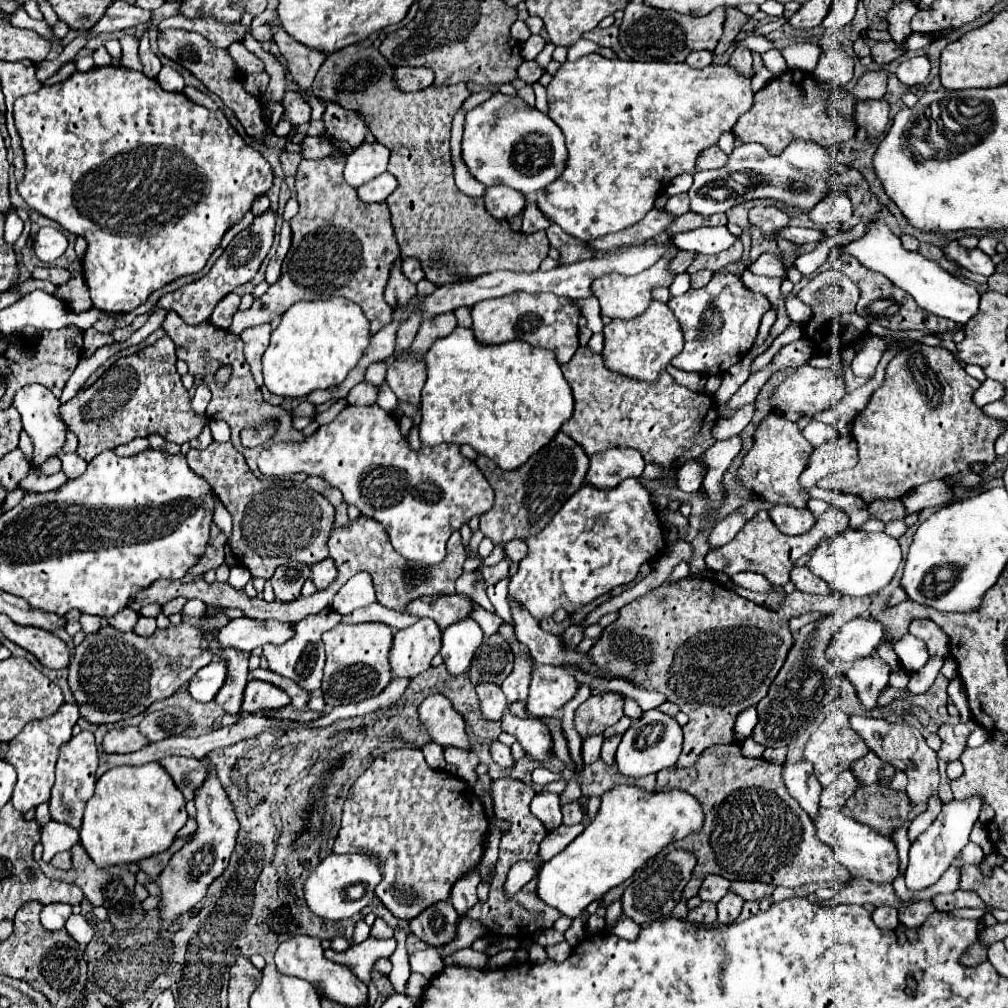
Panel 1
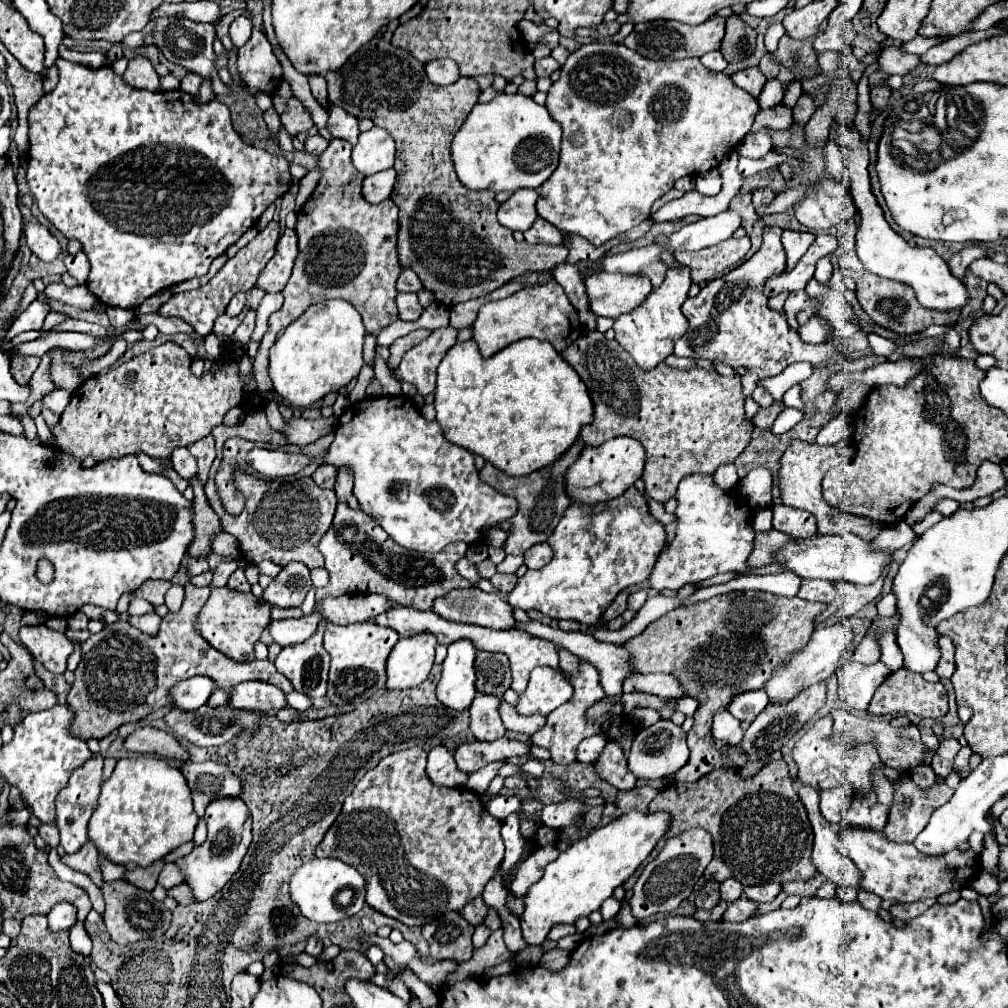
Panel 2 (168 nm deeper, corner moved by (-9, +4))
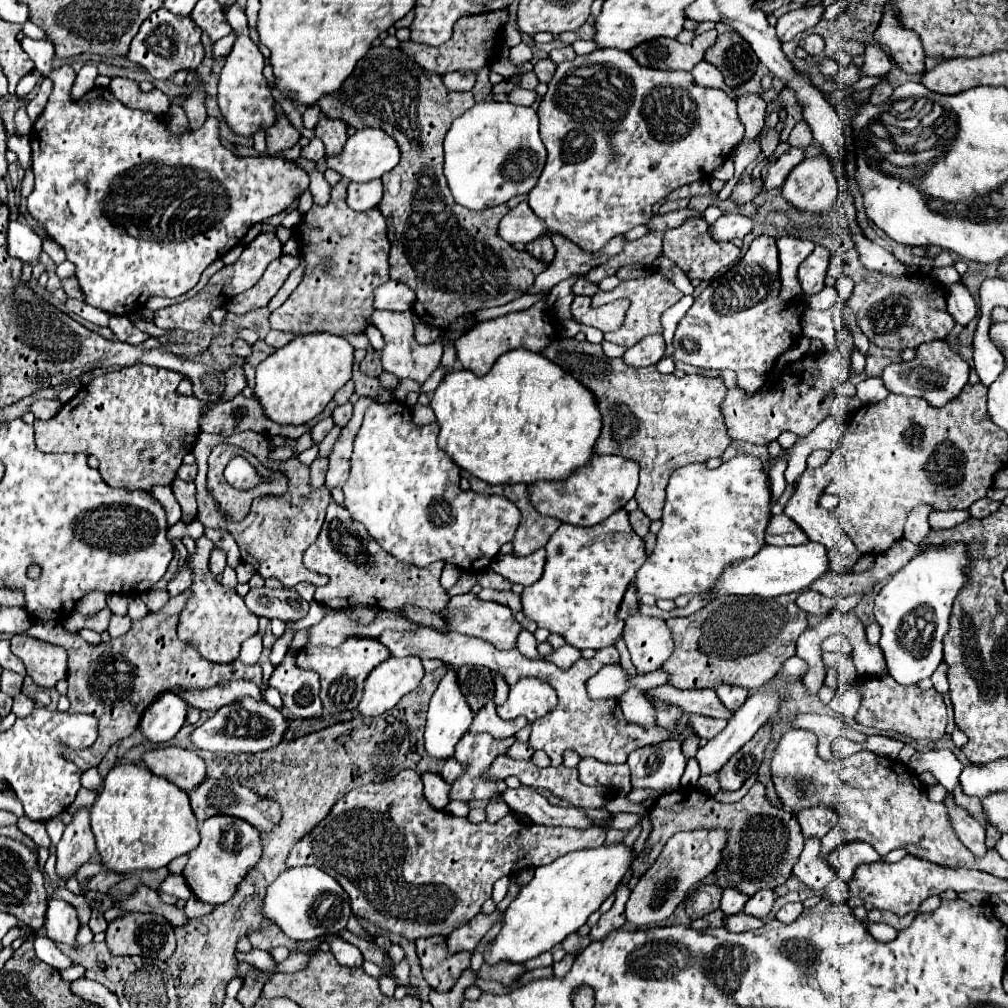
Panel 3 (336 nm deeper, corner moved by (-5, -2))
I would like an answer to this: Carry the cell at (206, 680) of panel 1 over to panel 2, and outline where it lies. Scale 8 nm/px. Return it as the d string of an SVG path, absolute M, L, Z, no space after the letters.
M195 675L195 677L183 681L183 685L175 685L175 689L171 689L173 705L179 709L185 709L185 711L197 709L209 701L215 687L217 685L211 677Z

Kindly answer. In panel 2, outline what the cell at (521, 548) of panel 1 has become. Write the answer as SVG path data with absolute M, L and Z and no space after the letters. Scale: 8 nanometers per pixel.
M539 543L539 545L533 545L531 549L525 551L525 565L529 569L541 569L551 557L553 557L551 547L547 543Z

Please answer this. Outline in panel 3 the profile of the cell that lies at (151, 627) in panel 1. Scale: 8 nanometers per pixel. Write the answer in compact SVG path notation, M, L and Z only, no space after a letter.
M111 615L111 621L109 621L109 627L107 627L107 633L109 637L121 637L129 631L131 627L131 619L125 615L125 617L119 617L119 615Z

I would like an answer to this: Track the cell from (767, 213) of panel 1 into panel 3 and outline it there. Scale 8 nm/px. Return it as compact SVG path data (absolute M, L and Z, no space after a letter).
M747 175L747 177L743 177L741 183L737 183L737 185L733 187L729 199L735 201L735 203L753 201L753 199L757 197L757 193L761 191L761 185L763 185L761 177L751 177L751 175Z

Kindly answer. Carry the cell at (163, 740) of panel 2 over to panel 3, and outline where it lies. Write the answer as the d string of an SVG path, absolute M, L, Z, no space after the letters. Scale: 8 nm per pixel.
M179 747L155 749L147 751L143 755L143 761L147 763L151 773L165 777L185 793L191 793L207 779L205 761L197 755L197 751L179 749Z

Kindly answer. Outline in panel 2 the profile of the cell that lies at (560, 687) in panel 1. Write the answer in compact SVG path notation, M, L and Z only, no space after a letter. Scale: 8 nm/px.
M535 667L527 685L527 691L521 695L519 705L515 707L521 715L549 715L553 709L563 705L573 697L571 681L561 673L561 669Z

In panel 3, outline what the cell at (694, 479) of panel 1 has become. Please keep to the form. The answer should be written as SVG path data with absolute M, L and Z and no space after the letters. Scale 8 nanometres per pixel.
M737 455L717 469L707 469L705 465L685 465L677 469L667 485L667 499L661 517L661 529L657 533L657 543L651 555L637 571L637 591L639 597L649 593L659 599L675 599L679 595L695 595L707 591L715 579L723 573L727 563L735 559L753 557L765 545L765 529L769 525L773 511L769 507L781 507L778 503L771 506L771 483L765 473L765 465L755 455Z

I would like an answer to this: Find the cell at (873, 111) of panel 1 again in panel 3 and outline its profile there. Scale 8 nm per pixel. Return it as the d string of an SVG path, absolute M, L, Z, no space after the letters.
M883 79L883 81L879 81L875 87L871 87L871 97L869 97L869 101L871 101L873 105L879 105L879 103L887 101L887 99L891 97L891 93L893 93L893 87L889 85L887 79Z

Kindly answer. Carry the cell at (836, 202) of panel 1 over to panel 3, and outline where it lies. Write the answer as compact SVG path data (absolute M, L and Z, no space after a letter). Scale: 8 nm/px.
M825 153L803 159L785 179L783 197L807 213L831 213L837 207L837 177Z

